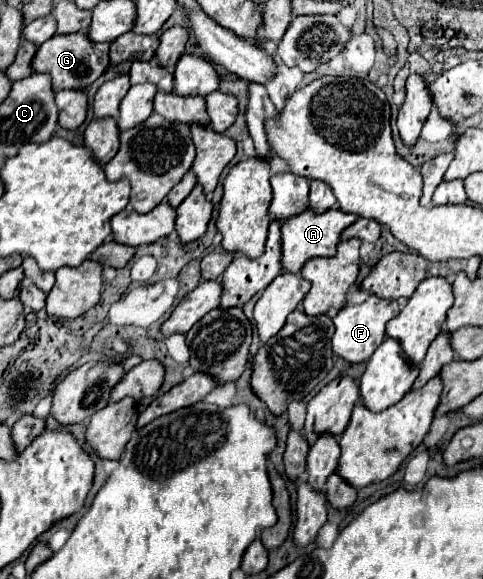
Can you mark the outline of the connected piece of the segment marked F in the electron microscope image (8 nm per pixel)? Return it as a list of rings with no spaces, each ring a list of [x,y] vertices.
[[[369,296],[359,306],[345,306],[333,318],[335,334],[333,334],[333,352],[349,362],[365,362],[385,340],[385,324],[401,312],[397,300],[385,300],[379,296]]]

